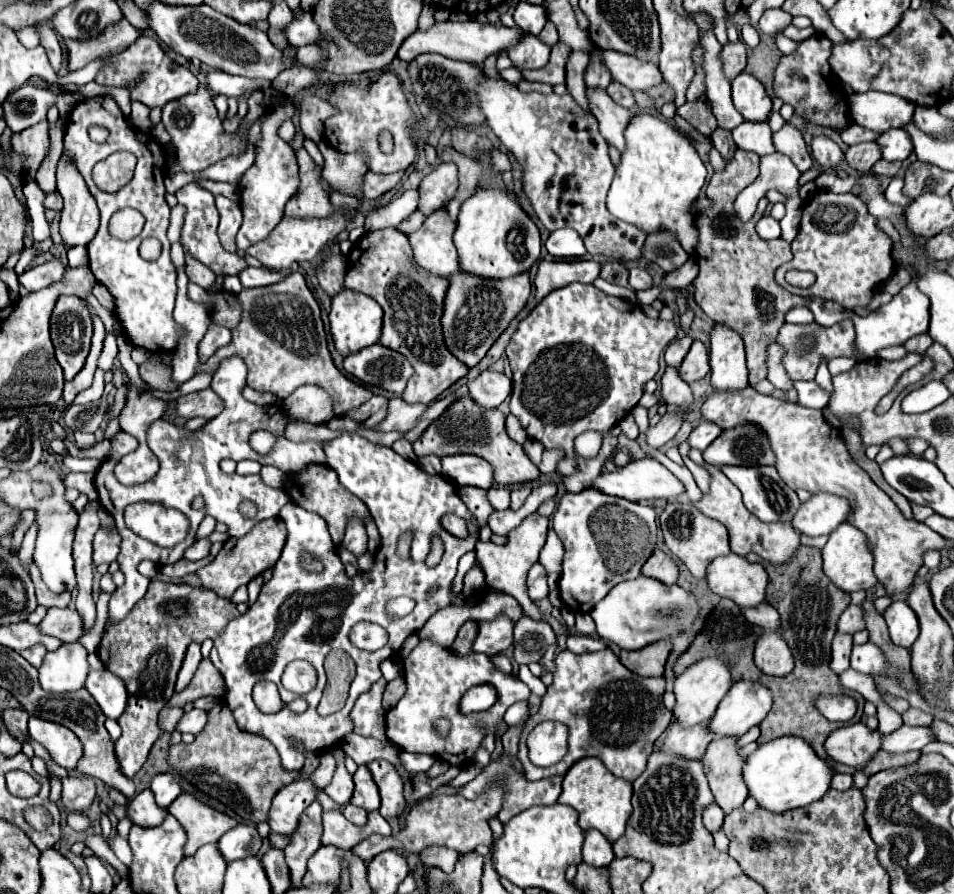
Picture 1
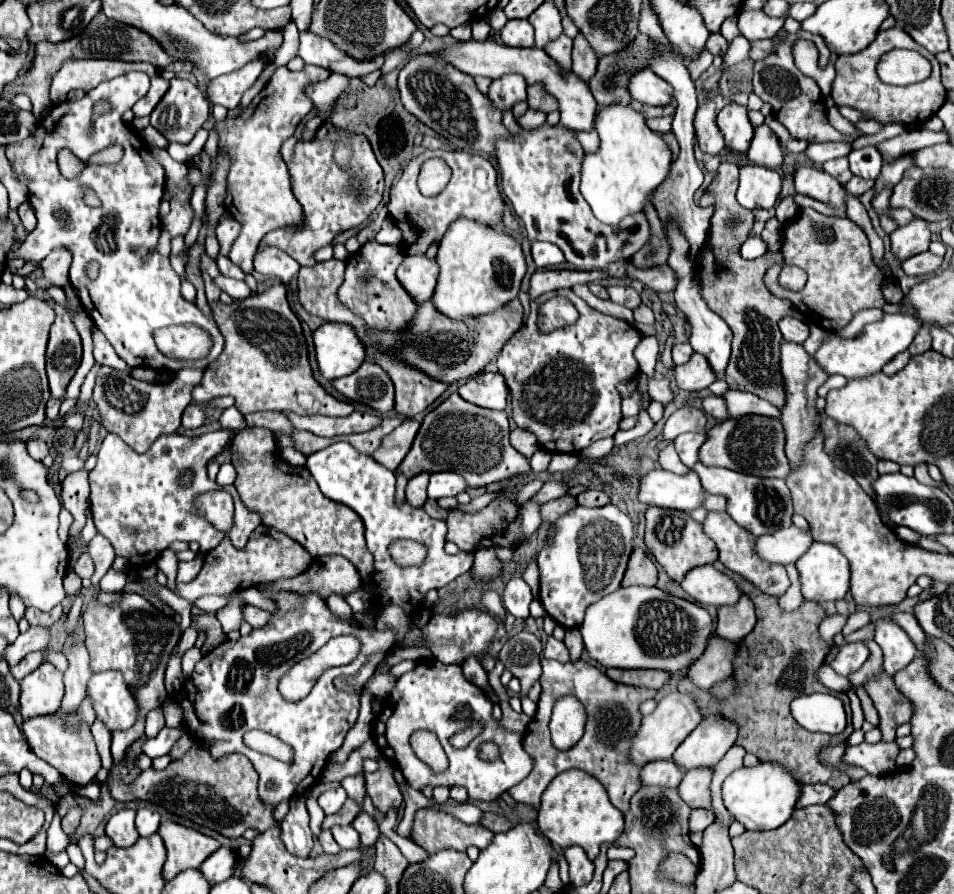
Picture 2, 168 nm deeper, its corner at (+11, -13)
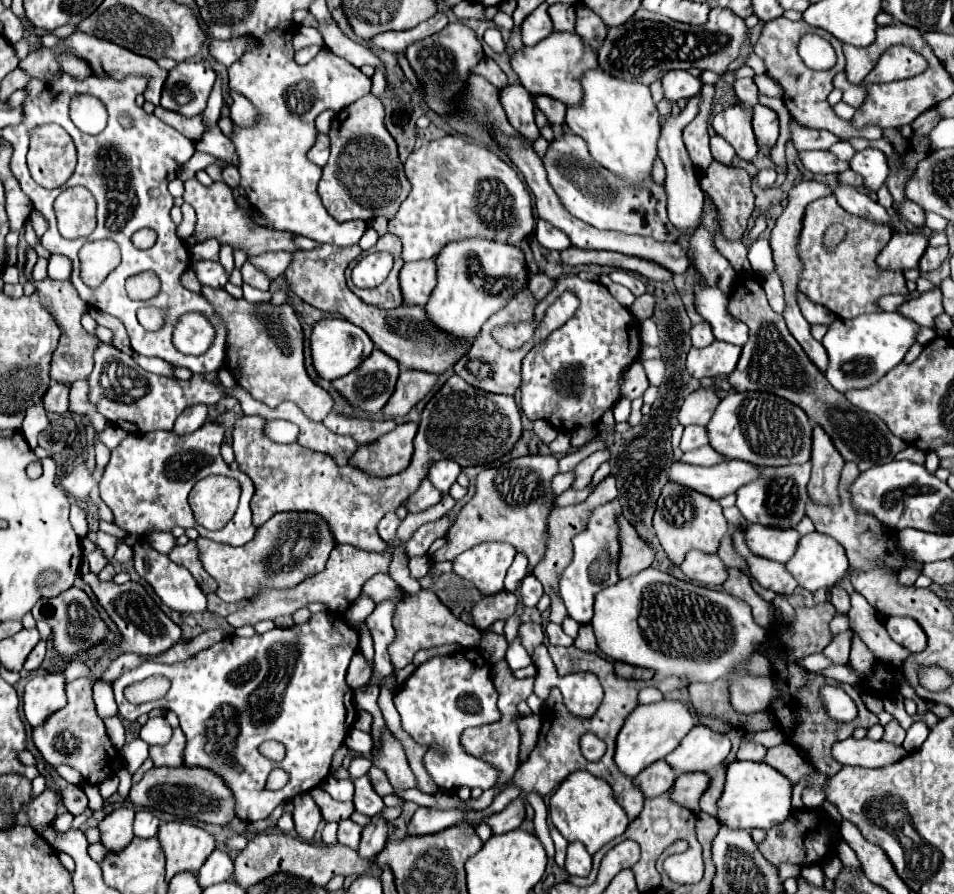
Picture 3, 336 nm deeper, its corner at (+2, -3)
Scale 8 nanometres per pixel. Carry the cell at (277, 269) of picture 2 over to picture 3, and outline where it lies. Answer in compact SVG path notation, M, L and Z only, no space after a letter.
M270 252L270 254L260 254L260 256L248 256L248 262L254 264L260 272L268 276L268 280L276 280L290 264L292 254L290 252Z

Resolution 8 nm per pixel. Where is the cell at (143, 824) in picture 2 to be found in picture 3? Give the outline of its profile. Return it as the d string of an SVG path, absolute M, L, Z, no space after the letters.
M136 810L134 818L134 836L136 838L152 838L158 834L158 824L160 820L150 812L150 810Z

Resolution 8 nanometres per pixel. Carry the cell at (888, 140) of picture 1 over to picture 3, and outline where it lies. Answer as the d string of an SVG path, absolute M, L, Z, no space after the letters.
M866 148L866 150L858 152L850 160L850 168L864 178L864 186L872 192L878 192L888 176L886 156L884 156L884 152L874 150L874 148Z

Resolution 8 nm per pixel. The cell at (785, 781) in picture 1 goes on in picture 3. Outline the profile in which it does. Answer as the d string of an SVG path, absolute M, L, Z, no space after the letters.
M736 760L726 766L726 784L718 800L718 822L732 830L734 828L768 830L784 822L784 818L792 814L790 796L792 796L792 784L788 782L786 776L774 772L772 766L766 766L764 762Z

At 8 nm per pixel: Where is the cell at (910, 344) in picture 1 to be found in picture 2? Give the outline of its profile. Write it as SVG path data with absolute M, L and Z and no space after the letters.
M923 326L921 332L915 336L913 344L909 346L909 354L911 354L911 356L917 356L917 354L927 352L929 348L931 348L931 344L929 344L929 332L925 332L925 326Z

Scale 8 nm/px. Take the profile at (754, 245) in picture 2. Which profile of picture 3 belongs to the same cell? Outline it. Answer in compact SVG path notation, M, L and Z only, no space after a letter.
M758 238L756 242L752 242L750 250L748 250L748 260L752 264L754 274L758 276L766 276L770 272L774 272L774 262L772 262L772 250L768 240Z

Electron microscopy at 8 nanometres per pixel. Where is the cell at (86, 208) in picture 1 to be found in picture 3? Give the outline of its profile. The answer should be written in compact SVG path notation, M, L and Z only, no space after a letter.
M54 254L48 260L48 278L52 280L68 280L70 276L70 260L66 256Z

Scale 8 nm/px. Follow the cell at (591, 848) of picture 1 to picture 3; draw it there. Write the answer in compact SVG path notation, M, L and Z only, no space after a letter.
M580 842L568 844L564 868L572 876L588 876L590 874L590 870L592 870L592 856L586 852L586 848Z

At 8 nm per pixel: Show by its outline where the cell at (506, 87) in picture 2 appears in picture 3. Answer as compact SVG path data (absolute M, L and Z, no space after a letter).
M506 86L500 90L500 102L508 114L510 124L530 142L534 142L540 132L534 124L534 104L530 98L530 92L524 90L524 86Z

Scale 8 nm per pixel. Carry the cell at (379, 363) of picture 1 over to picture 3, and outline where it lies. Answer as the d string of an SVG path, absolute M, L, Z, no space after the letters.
M374 348L372 354L356 368L352 370L350 374L338 378L332 382L332 388L352 406L352 408L358 408L366 414L378 414L384 404L388 402L388 398L392 396L394 392L394 386L396 386L396 380L398 380L398 362L394 358L390 358L388 354L384 354L382 350Z

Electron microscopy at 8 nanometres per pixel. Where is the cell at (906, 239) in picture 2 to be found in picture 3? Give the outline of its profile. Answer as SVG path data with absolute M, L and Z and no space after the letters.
M894 232L886 248L878 254L876 264L880 270L910 270L918 268L918 262L928 246L924 234L902 234Z

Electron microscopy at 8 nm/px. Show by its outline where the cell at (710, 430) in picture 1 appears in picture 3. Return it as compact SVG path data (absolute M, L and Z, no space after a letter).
M686 426L682 440L680 440L680 450L694 450L708 444L708 432L704 426Z

